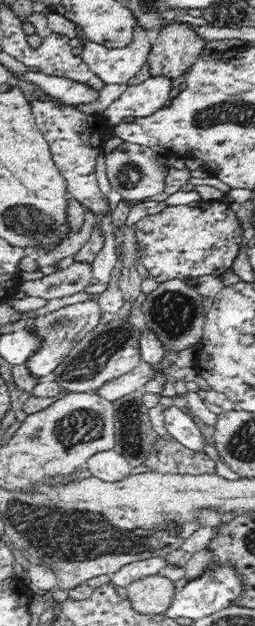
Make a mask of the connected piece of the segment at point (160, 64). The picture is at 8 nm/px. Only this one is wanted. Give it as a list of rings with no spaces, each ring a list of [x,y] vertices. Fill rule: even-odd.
[[[186,23],[164,25],[153,36],[147,64],[152,77],[165,75],[176,79],[184,75],[196,58],[205,51],[206,41]]]

